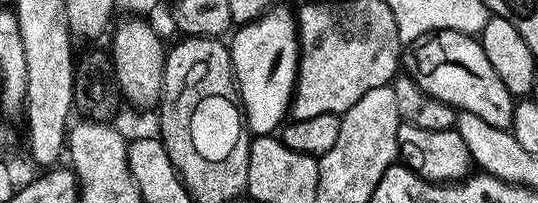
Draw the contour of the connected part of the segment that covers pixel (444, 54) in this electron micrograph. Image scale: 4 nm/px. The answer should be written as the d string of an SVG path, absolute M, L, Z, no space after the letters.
M447 29L433 32L418 38L402 52L401 65L427 95L462 113L479 115L491 127L509 129L512 126L515 98L488 62L478 38Z

